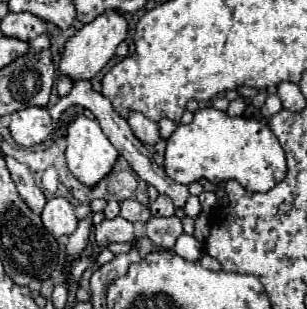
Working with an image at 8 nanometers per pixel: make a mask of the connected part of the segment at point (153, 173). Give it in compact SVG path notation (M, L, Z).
M79 79L79 81L75 81L73 83L73 89L71 89L71 93L69 95L65 95L65 97L61 97L59 99L59 103L55 105L55 107L49 107L49 111L51 111L51 117L55 119L55 123L57 123L57 119L59 119L59 115L67 109L67 107L71 107L71 105L81 105L81 107L85 107L85 109L89 109L93 115L95 115L95 119L99 121L99 125L101 125L101 129L103 129L103 133L109 137L109 141L113 143L113 147L129 161L129 165L133 167L133 171L145 181L145 183L149 183L149 185L153 185L159 193L165 193L165 195L169 195L173 201L175 201L175 207L183 207L185 205L185 201L187 201L187 197L189 197L189 191L187 191L187 187L185 185L179 185L179 183L175 183L155 161L153 161L153 155L149 153L149 149L133 135L133 131L131 131L131 127L127 125L127 121L113 109L113 105L111 105L111 101L107 99L107 97L103 97L101 93L97 93L97 91L93 91L93 85L91 85L91 81L89 79Z

